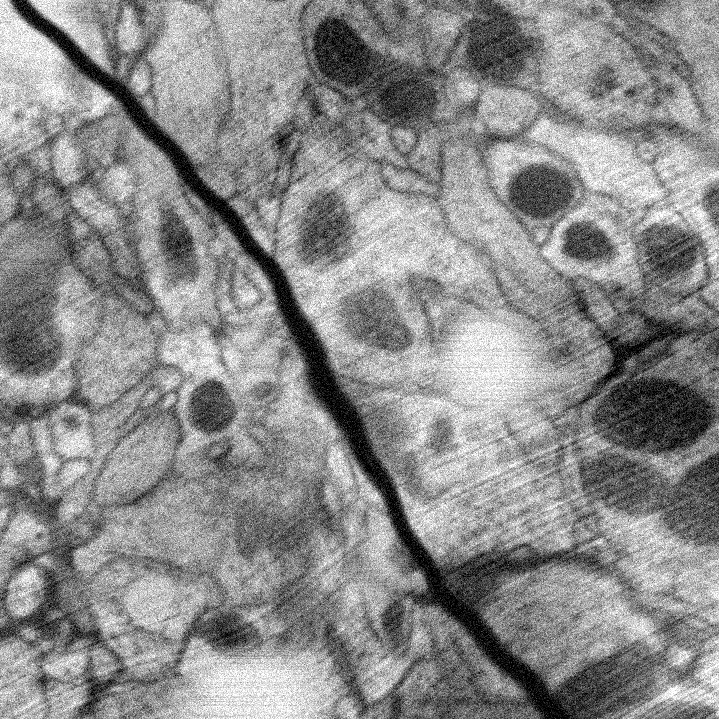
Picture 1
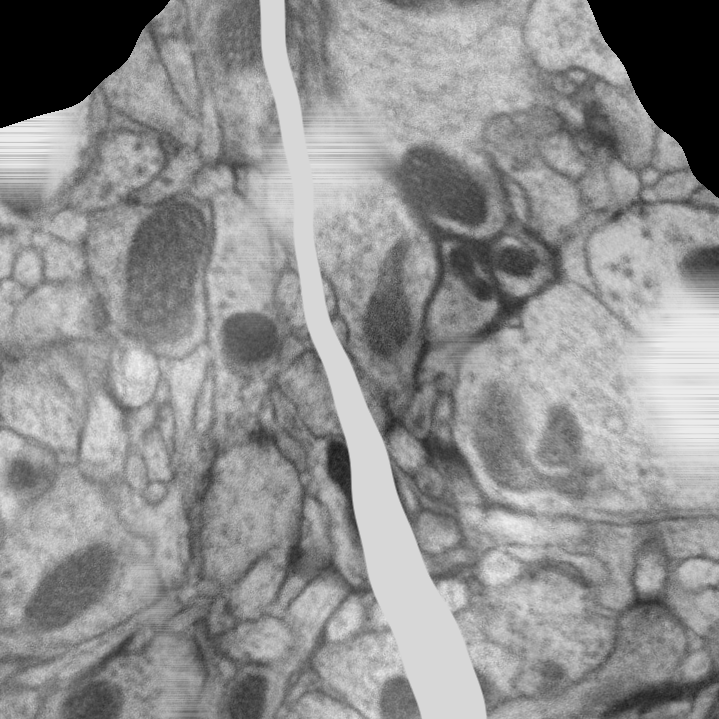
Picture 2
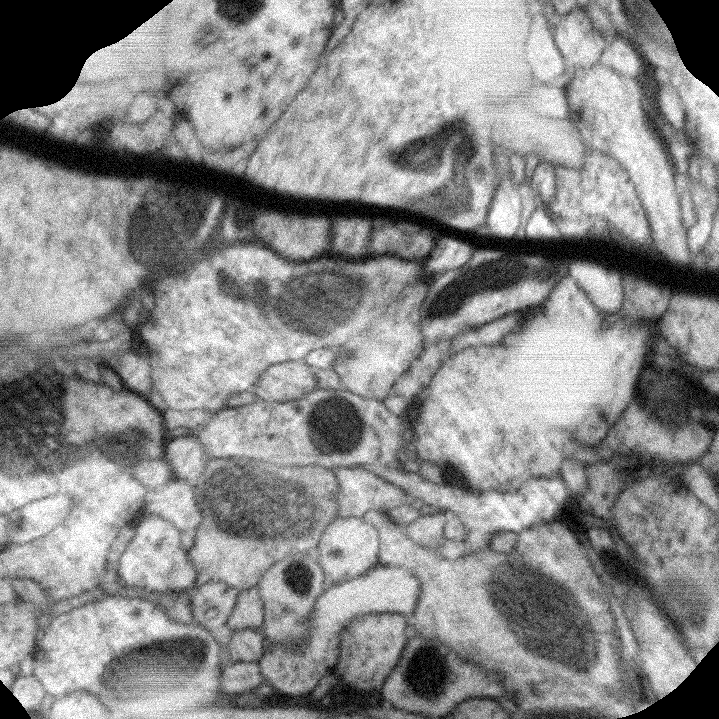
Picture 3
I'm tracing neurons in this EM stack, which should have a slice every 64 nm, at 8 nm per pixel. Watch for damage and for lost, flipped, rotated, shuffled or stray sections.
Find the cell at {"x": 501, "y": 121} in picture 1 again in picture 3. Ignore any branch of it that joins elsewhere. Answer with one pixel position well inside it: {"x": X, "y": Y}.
{"x": 370, "y": 647}

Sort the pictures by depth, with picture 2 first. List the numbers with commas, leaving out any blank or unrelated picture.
2, 3, 1

